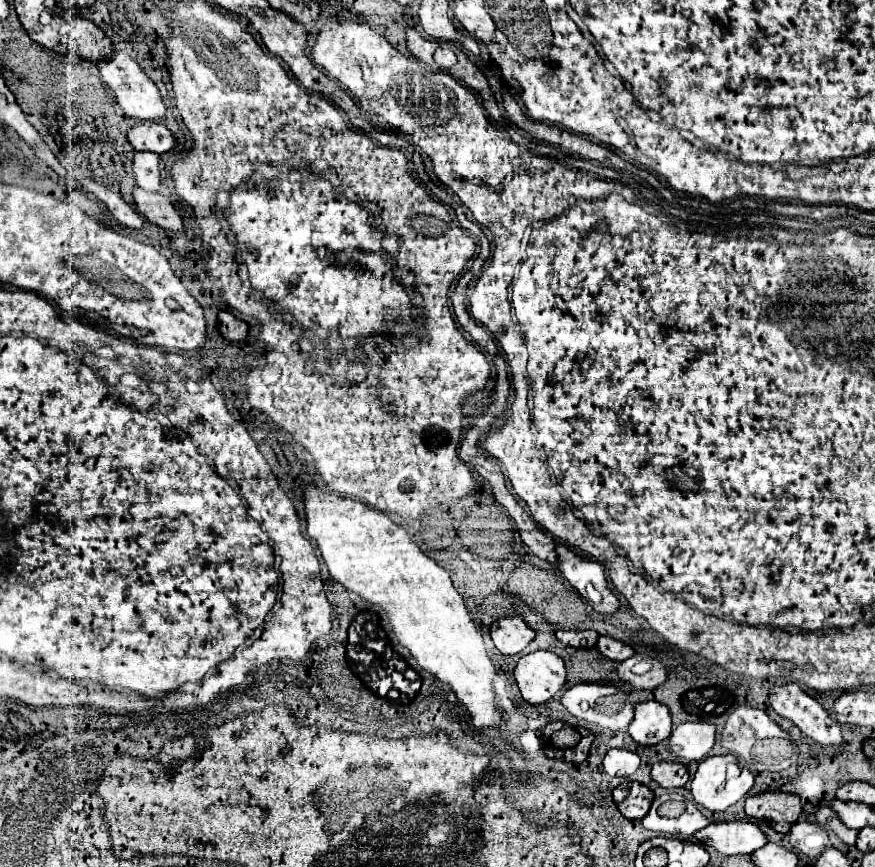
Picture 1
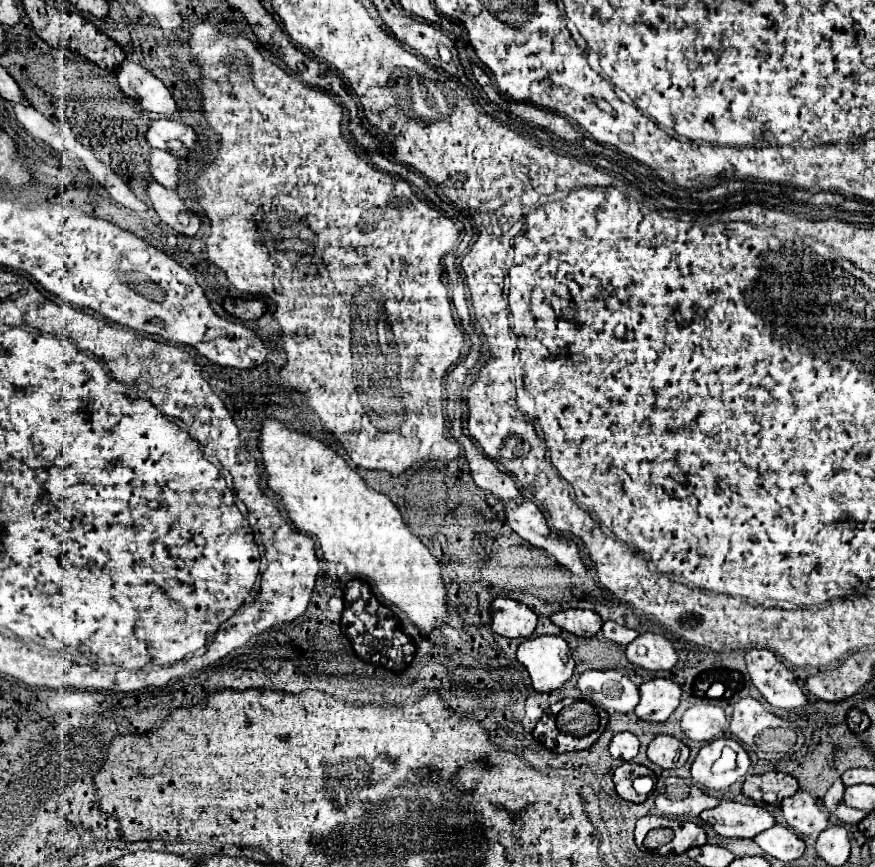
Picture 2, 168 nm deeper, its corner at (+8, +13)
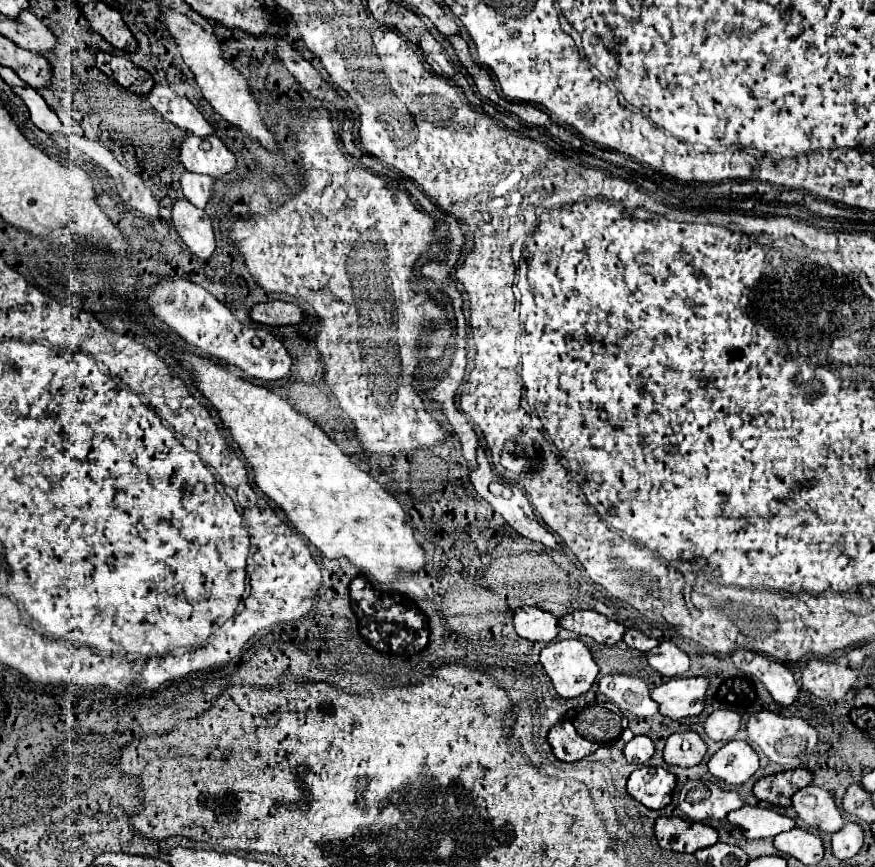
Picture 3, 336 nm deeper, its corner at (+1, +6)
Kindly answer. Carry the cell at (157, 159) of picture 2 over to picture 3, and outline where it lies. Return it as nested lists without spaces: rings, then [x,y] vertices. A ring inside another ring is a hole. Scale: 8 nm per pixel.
[[[185,171],[179,179],[179,185],[181,185],[181,191],[183,191],[185,199],[191,201],[195,207],[203,209],[209,201],[211,189],[213,189],[213,177]]]

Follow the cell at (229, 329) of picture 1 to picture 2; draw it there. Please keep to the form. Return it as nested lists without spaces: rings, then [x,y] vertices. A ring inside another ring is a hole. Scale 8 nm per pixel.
[[[228,298],[224,302],[224,310],[242,322],[246,320],[258,320],[266,312],[266,302],[264,300],[242,300],[242,298]]]

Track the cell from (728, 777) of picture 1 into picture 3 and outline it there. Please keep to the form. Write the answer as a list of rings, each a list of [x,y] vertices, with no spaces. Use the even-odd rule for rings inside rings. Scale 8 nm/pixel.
[[[729,741],[709,759],[707,767],[715,779],[727,785],[743,785],[759,769],[759,757],[749,743]]]

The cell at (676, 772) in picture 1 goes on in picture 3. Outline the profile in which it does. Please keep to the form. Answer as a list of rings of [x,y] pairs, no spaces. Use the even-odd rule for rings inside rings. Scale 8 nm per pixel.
[[[673,733],[663,749],[663,759],[667,765],[677,765],[677,767],[693,767],[699,765],[705,757],[705,743],[703,739],[693,733]]]

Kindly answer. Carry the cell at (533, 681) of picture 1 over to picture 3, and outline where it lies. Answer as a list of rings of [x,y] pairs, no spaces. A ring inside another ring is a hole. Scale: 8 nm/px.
[[[575,639],[549,643],[541,651],[539,663],[549,675],[557,695],[563,699],[579,697],[589,691],[599,673],[589,649]]]

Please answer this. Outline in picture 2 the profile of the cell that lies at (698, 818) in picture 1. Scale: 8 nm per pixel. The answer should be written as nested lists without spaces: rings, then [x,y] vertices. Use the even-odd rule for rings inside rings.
[[[692,786],[690,796],[680,802],[670,802],[670,800],[660,802],[658,800],[658,810],[662,810],[662,814],[668,814],[672,818],[696,818],[704,810],[714,808],[716,804],[720,804],[720,798],[716,798],[714,794],[708,794],[700,786]]]

